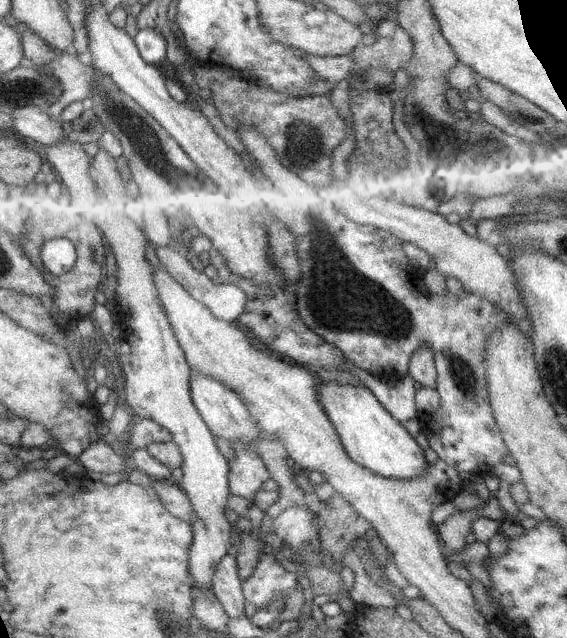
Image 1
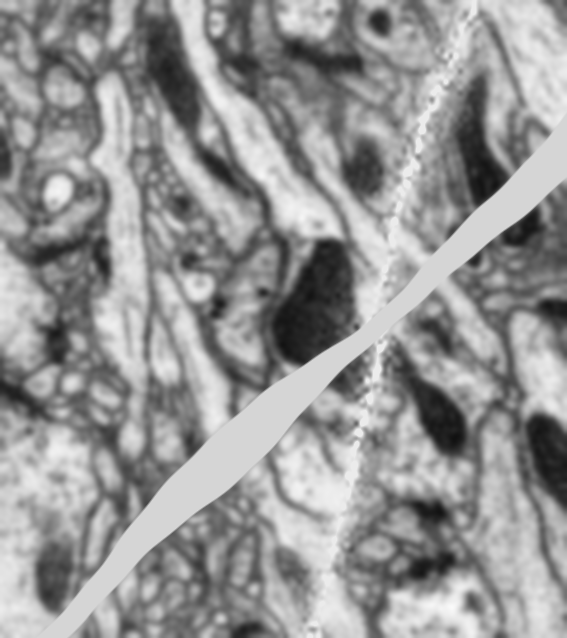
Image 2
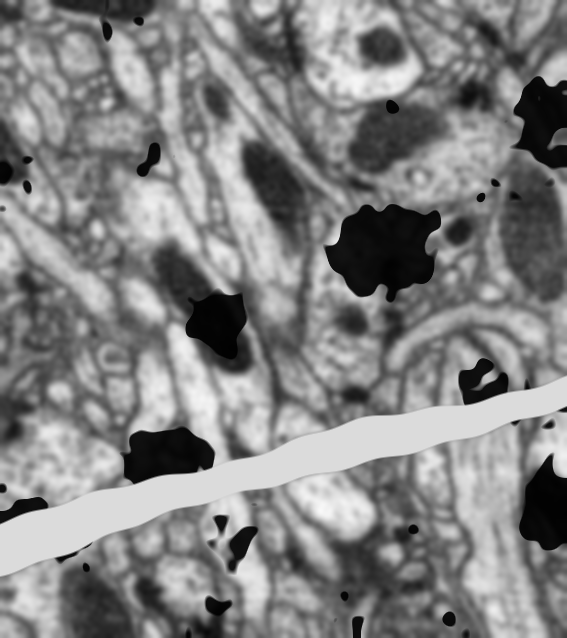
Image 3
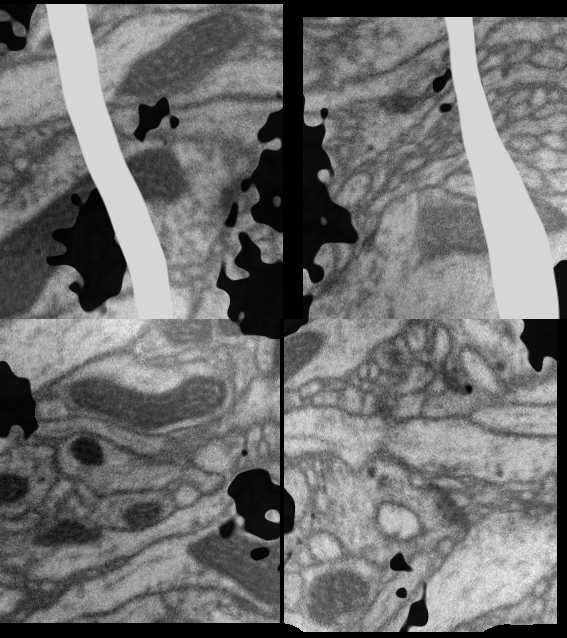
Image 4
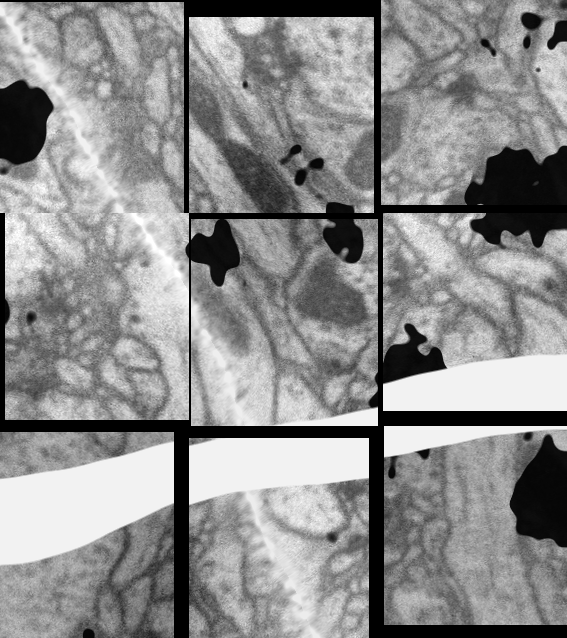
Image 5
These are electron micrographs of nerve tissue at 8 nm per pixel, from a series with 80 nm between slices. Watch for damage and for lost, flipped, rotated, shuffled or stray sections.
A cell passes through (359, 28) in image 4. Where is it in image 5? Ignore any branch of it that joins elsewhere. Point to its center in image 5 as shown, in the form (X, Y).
(299, 494)

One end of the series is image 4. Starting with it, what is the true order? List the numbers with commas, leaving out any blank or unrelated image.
4, 2, 1, 5, 3

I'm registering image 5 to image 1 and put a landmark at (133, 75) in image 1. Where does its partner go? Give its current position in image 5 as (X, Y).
(212, 35)

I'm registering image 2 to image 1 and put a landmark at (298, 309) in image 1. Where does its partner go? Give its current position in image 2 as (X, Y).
(264, 323)

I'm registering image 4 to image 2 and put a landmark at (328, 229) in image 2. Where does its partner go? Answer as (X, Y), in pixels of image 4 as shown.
(177, 546)

